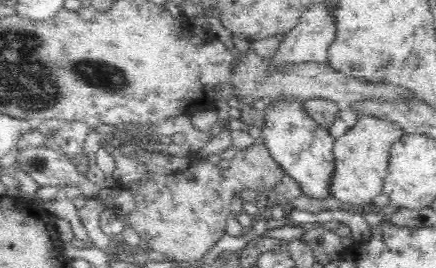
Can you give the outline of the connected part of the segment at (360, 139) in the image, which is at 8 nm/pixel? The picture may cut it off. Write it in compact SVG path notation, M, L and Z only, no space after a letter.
M361 115L343 136L335 140L335 176L332 192L334 198L343 203L367 205L383 193L385 175L388 173L390 152L393 144L401 140L406 132L399 123L381 117Z

